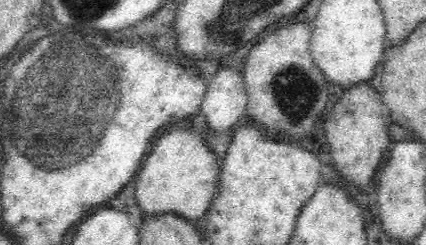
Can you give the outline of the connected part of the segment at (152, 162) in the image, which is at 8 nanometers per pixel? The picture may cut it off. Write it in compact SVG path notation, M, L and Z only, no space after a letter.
M172 120L156 132L152 143L147 148L148 155L138 171L135 195L139 206L148 214L174 210L196 222L209 209L217 189L217 175L221 164L212 153L212 149L204 143L202 135L192 125L180 125L179 120Z

